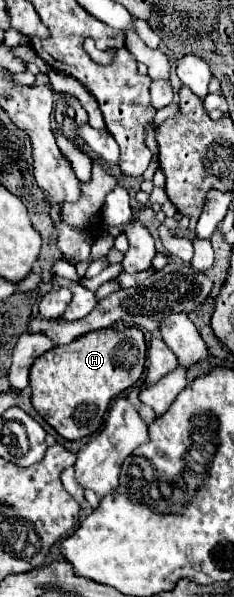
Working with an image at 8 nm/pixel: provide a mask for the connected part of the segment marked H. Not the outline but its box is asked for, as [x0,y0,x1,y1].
[29,327,147,441]

